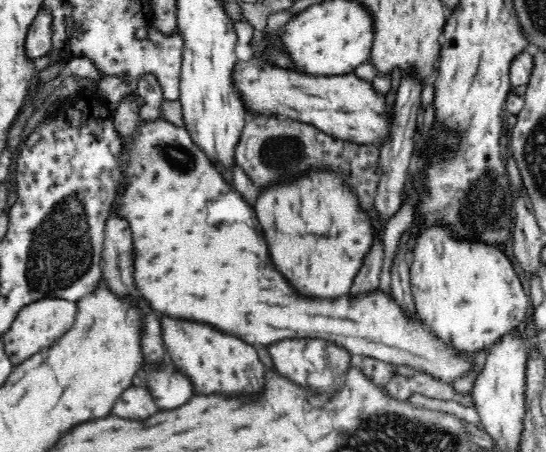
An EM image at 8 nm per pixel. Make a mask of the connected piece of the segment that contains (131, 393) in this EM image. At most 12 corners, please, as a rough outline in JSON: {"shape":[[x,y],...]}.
{"shape":[[131,385],[119,396],[113,414],[147,420],[157,412],[153,395]]}

